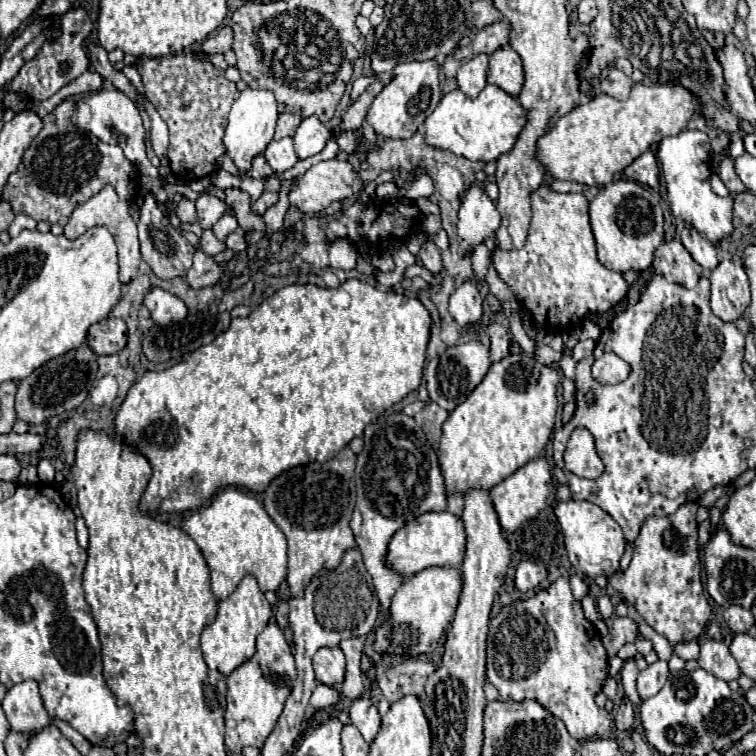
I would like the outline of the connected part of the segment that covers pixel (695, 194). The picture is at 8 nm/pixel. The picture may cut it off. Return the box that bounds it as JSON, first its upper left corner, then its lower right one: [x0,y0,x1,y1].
[658,129,734,245]

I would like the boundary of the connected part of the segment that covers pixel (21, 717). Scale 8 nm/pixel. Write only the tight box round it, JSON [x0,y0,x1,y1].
[2,681,52,733]

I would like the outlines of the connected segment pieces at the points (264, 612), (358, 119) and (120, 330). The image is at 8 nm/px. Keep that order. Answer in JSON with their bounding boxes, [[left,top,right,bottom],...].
[[202,575,272,675],[338,75,392,131],[88,317,128,355]]

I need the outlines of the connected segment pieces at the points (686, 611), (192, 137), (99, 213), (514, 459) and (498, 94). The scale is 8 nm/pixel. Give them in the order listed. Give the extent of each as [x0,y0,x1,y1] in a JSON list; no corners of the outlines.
[[608,503,714,645],[136,51,238,181],[64,185,142,283],[438,353,560,495],[424,85,526,161]]

